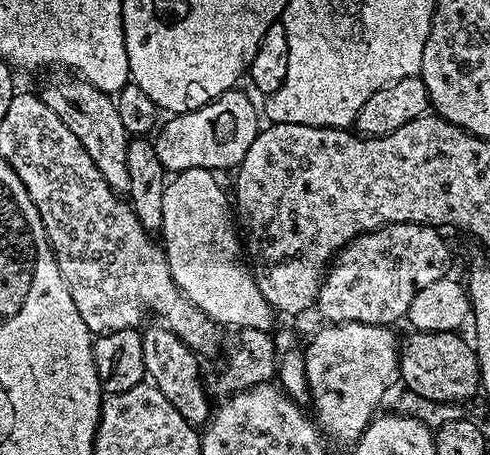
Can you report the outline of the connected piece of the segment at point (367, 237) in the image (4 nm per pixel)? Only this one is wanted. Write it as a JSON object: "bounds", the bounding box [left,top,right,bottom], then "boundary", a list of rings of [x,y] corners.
{"bounds":[320,223,449,326],"boundary":[[[395,223],[394,225],[383,225],[379,229],[373,229],[369,233],[364,233],[362,237],[355,238],[350,245],[346,245],[340,253],[337,254],[335,260],[330,264],[325,279],[321,287],[320,300],[322,302],[333,300],[333,313],[338,322],[358,321],[359,323],[367,323],[368,325],[388,325],[396,326],[396,321],[406,316],[411,307],[411,299],[415,299],[415,295],[419,295],[419,291],[423,291],[423,287],[428,287],[430,283],[435,283],[435,279],[443,279],[449,272],[449,245],[440,237],[438,230],[432,225],[416,225],[415,223]]]}

